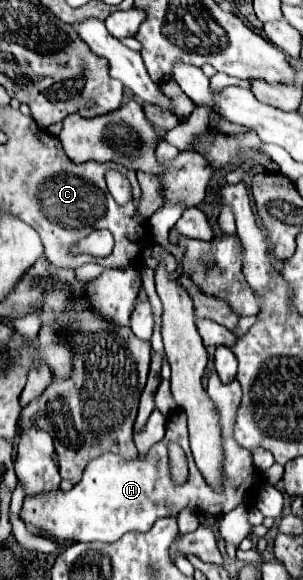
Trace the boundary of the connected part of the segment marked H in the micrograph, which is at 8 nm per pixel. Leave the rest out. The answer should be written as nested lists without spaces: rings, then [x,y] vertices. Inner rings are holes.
[[[210,373],[206,391],[209,397],[215,401],[217,405],[217,412],[219,415],[219,423],[221,427],[221,433],[223,437],[223,447],[225,447],[225,491],[223,493],[215,493],[205,481],[203,481],[203,475],[199,473],[199,469],[195,467],[193,463],[193,457],[191,457],[191,449],[189,449],[189,439],[187,439],[187,417],[183,411],[175,411],[167,423],[167,433],[163,437],[163,441],[159,441],[157,445],[151,447],[151,451],[147,453],[145,459],[133,459],[133,461],[125,461],[121,459],[119,455],[113,455],[113,453],[105,453],[103,457],[97,457],[93,459],[85,473],[83,473],[83,479],[73,485],[73,489],[69,491],[55,491],[55,493],[39,493],[39,497],[25,497],[23,501],[23,507],[21,507],[21,519],[33,527],[37,527],[41,533],[45,535],[51,535],[55,539],[65,539],[65,541],[73,541],[73,543],[79,543],[79,541],[105,541],[105,543],[111,543],[111,541],[117,541],[121,535],[129,533],[129,531],[149,531],[153,527],[153,523],[159,519],[159,517],[171,517],[171,515],[177,515],[181,509],[189,507],[193,509],[193,513],[197,515],[203,515],[203,513],[213,513],[217,517],[229,513],[231,509],[235,509],[239,503],[249,503],[251,507],[251,501],[253,501],[253,493],[255,493],[255,487],[259,483],[259,475],[255,473],[255,467],[253,467],[253,461],[251,461],[251,453],[247,449],[243,449],[233,436],[233,426],[236,419],[236,411],[241,404],[242,389],[239,385],[239,381],[231,381],[231,383],[221,383],[219,375],[217,373]],[[167,443],[179,443],[181,449],[185,451],[185,457],[189,461],[189,477],[185,483],[181,485],[175,485],[173,479],[171,479],[171,473],[169,473],[169,457],[167,457]]]

